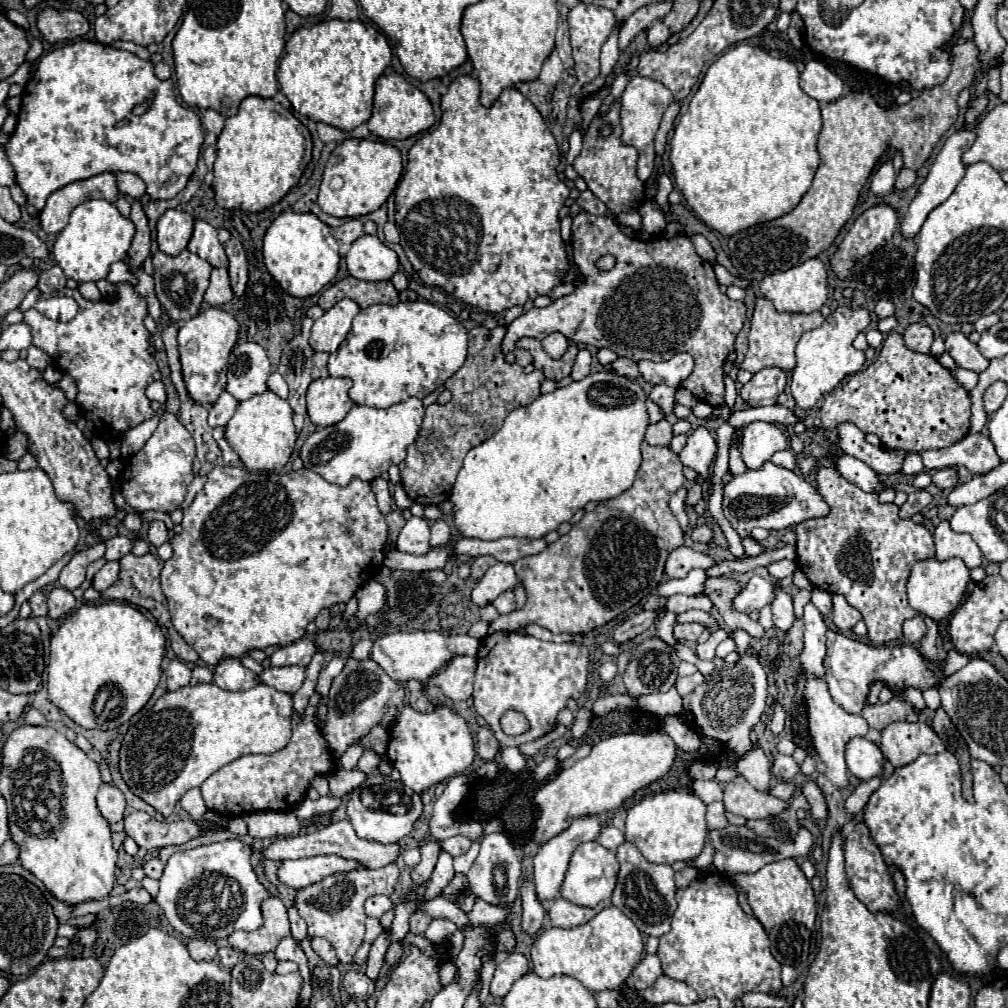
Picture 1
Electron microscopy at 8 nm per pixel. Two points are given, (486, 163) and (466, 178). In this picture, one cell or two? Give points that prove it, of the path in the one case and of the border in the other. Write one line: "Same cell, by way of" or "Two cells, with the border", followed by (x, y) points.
Same cell, by way of (484, 176), (467, 189)

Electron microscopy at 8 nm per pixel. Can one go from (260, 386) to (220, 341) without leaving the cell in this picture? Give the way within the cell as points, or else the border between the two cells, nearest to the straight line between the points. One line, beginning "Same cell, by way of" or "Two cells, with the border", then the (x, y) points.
Two cells, with the border (225, 391), (227, 384), (227, 363), (230, 354), (234, 349), (234, 346), (238, 342), (240, 342), (240, 340)

